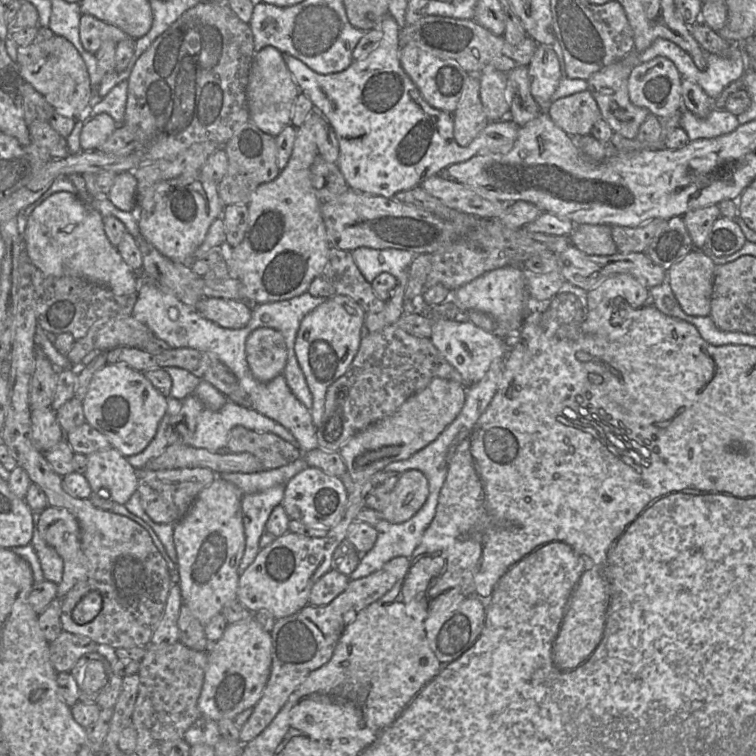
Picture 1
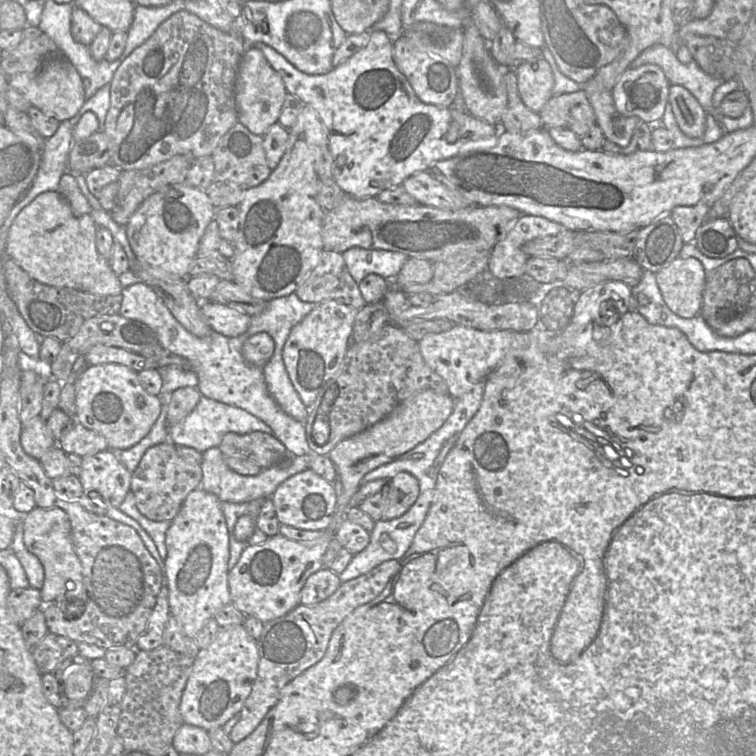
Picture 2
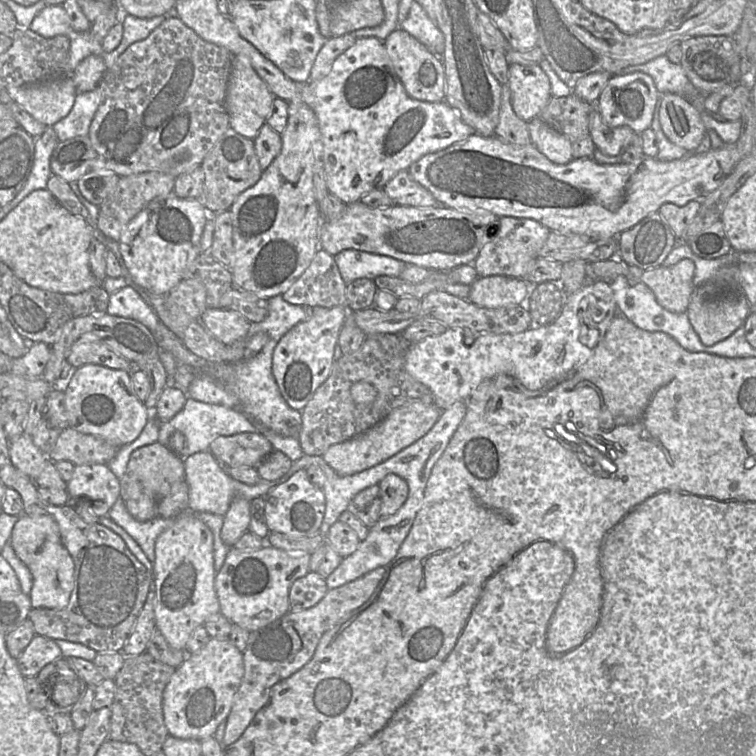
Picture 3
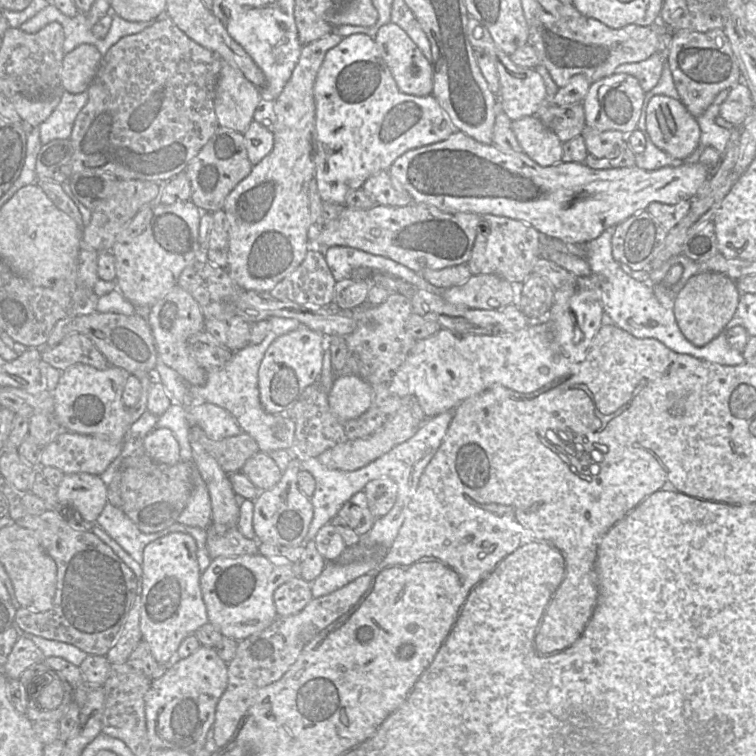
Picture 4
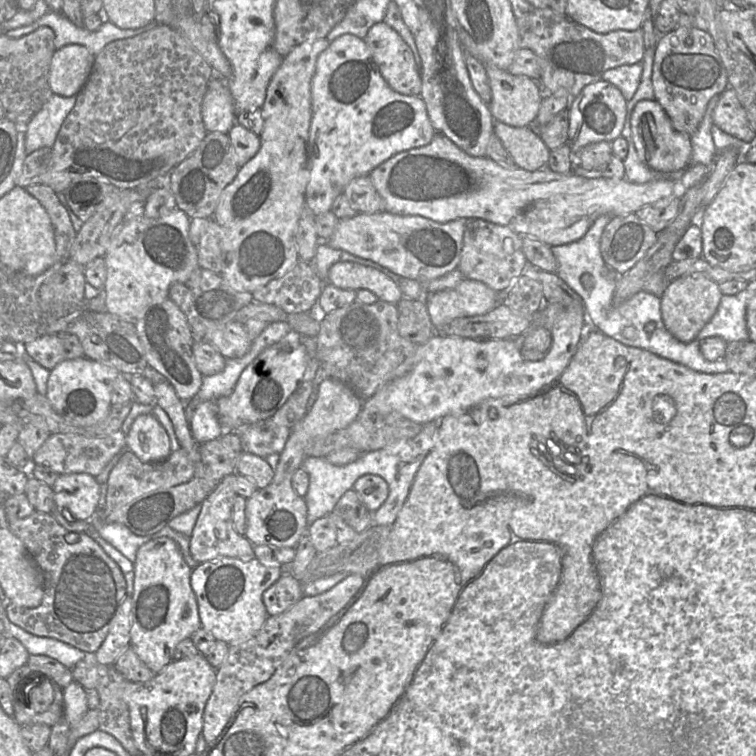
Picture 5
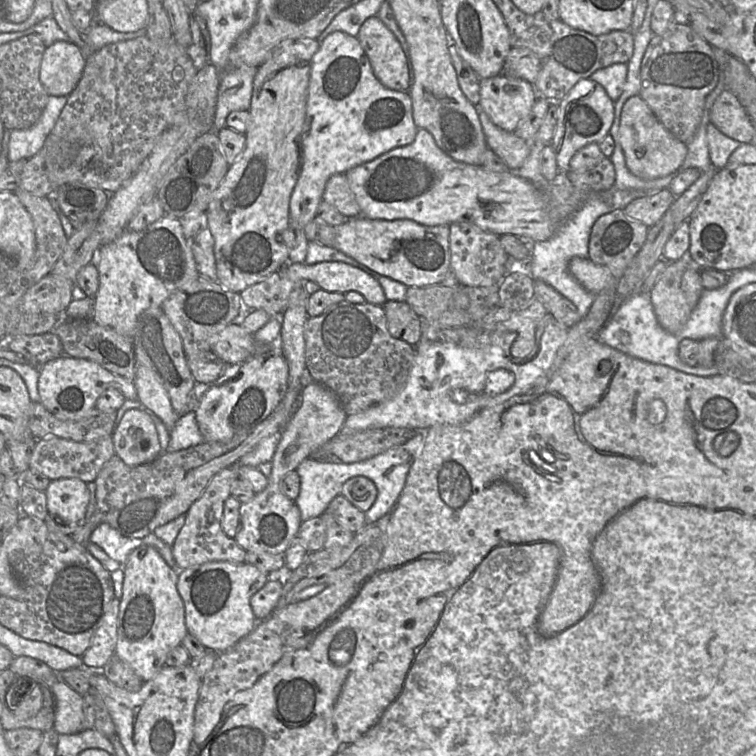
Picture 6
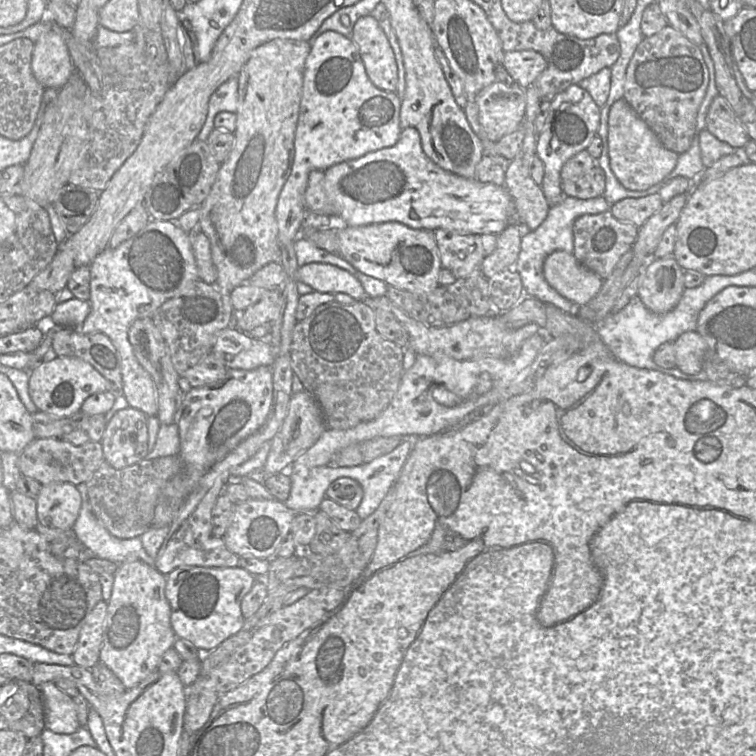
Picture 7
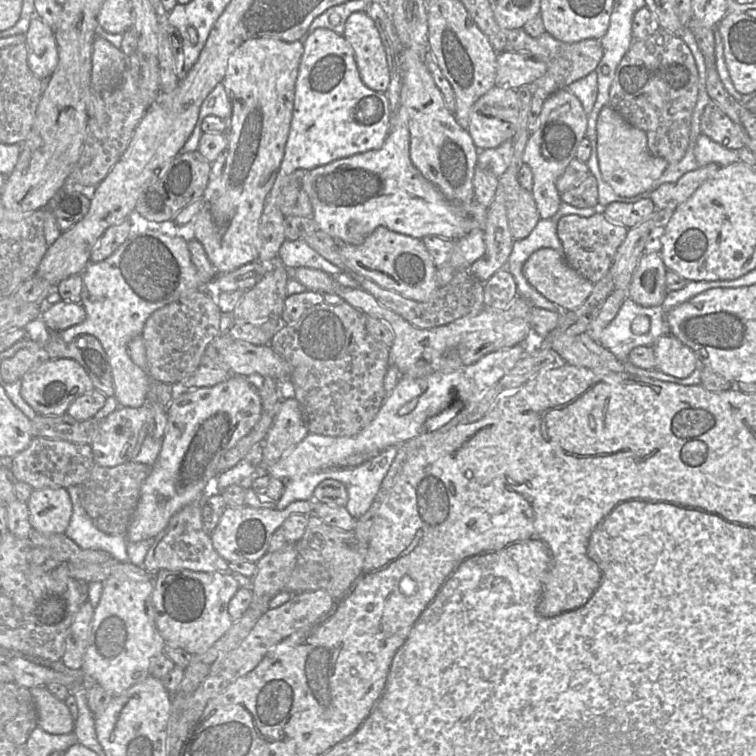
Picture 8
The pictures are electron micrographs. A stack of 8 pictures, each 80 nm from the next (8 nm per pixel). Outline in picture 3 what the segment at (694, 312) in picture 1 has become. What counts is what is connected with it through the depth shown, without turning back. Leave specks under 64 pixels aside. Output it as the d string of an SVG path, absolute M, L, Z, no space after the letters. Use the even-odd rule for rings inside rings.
M682 259L673 266L660 266L646 270L641 280L653 292L657 302L668 311L686 313L691 296L696 290L693 284L695 265Z

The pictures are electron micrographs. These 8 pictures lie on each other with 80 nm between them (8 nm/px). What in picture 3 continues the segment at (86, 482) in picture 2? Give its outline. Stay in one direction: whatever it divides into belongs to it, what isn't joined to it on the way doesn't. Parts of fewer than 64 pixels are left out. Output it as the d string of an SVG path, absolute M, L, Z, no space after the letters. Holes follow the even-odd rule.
M108 464L79 465L66 483L66 490L71 498L70 504L76 505L74 501L86 500L95 515L104 516L120 497L120 478L110 470Z

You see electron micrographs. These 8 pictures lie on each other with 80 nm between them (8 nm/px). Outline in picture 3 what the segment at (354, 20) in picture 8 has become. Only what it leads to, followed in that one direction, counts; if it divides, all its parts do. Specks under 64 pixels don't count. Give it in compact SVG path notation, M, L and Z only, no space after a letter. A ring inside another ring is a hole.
M399 27L391 32L383 43L396 75L411 98L426 102L444 101L446 76L439 56L431 54L416 38Z

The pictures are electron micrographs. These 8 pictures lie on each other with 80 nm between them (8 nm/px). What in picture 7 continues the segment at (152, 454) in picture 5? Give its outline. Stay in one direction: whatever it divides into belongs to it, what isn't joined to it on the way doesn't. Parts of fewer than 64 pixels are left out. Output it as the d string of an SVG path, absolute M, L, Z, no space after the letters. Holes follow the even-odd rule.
M133 407L121 409L112 416L100 440L105 462L120 469L146 459L148 417Z

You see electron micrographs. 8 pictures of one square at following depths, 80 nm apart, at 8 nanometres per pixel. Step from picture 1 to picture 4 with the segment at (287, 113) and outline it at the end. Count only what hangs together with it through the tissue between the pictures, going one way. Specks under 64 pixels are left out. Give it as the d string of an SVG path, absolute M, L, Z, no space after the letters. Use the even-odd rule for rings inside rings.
M222 64L214 101L219 127L244 134L253 122L254 112L261 100L259 87L232 65Z

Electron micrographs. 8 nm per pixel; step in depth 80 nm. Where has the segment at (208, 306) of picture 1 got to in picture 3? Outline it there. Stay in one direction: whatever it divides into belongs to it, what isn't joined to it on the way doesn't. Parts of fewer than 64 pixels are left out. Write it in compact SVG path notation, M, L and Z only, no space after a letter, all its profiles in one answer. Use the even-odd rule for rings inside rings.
M206 308L201 321L207 331L225 346L244 339L251 323L240 313L222 308Z

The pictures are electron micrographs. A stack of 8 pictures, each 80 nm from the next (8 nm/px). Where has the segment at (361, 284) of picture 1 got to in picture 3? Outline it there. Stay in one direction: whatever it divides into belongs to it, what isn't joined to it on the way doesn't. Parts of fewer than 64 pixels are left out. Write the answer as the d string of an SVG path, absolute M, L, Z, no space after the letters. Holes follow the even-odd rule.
M319 249L308 268L281 296L290 304L310 308L344 306L346 286L334 256Z

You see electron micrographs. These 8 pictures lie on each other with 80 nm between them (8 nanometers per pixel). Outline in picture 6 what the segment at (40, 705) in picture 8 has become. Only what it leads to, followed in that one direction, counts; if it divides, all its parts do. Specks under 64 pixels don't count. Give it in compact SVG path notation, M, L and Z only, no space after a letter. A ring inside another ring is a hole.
M63 681L55 683L52 692L55 705L53 729L59 734L76 734L84 721L83 696Z

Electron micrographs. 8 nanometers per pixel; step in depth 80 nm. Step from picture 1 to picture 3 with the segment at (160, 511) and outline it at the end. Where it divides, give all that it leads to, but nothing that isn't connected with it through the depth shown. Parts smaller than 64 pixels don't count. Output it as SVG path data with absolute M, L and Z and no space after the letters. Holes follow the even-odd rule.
M158 442L135 450L120 478L120 497L128 512L137 520L150 521L159 517L159 502L176 483L185 481L184 457L174 453L167 445Z

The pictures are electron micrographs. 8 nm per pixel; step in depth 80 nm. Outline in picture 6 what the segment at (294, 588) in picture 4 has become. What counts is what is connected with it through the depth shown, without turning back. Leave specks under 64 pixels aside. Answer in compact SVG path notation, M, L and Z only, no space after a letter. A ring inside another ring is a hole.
M289 570L278 571L268 574L269 581L251 597L250 605L258 621L268 618L279 601L284 586L284 577Z

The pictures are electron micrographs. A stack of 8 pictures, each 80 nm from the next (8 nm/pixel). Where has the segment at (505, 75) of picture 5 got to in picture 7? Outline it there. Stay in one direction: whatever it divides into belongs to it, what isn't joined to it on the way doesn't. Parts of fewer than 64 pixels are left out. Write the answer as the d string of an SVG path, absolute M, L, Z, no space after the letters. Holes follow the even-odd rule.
M495 81L478 93L475 103L484 140L498 142L522 124L526 107L526 88Z

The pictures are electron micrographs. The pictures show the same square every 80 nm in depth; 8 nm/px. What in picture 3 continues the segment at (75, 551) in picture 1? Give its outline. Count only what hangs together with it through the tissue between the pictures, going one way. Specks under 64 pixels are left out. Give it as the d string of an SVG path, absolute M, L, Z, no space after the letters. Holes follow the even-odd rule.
M22 514L14 524L9 542L17 557L29 568L33 584L29 592L33 608L63 608L68 603L74 580L74 561L61 541L59 527L48 514Z

